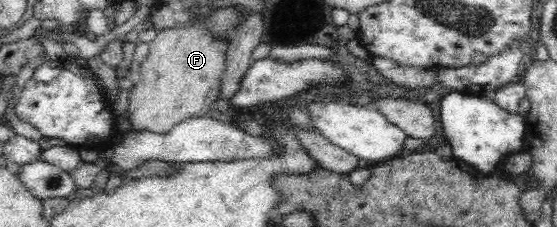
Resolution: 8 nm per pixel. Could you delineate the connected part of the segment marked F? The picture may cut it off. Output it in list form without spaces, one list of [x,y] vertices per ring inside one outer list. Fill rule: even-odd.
[[[186,22],[183,26],[158,31],[149,45],[125,111],[131,131],[167,135],[182,121],[209,115],[217,106],[220,77],[226,68],[228,46],[224,38],[212,37],[200,22]]]

